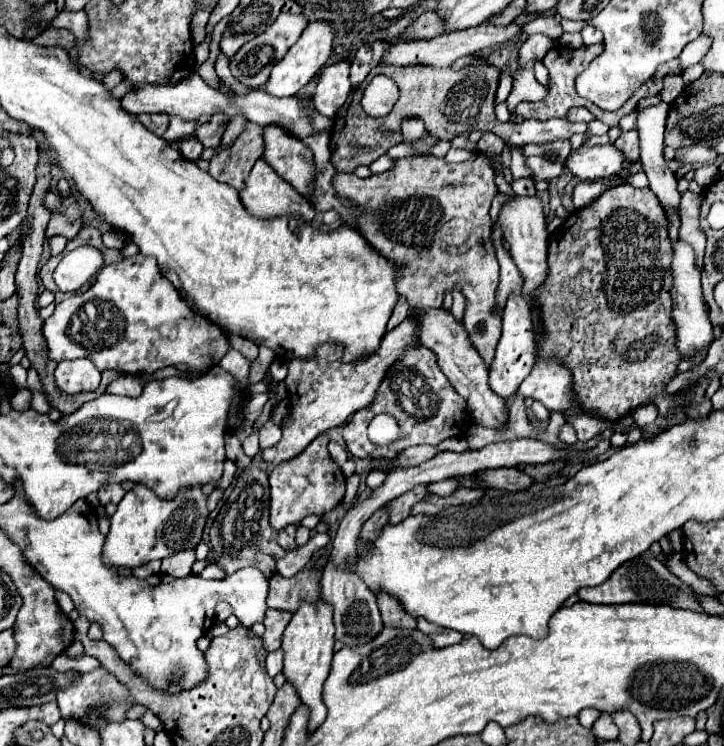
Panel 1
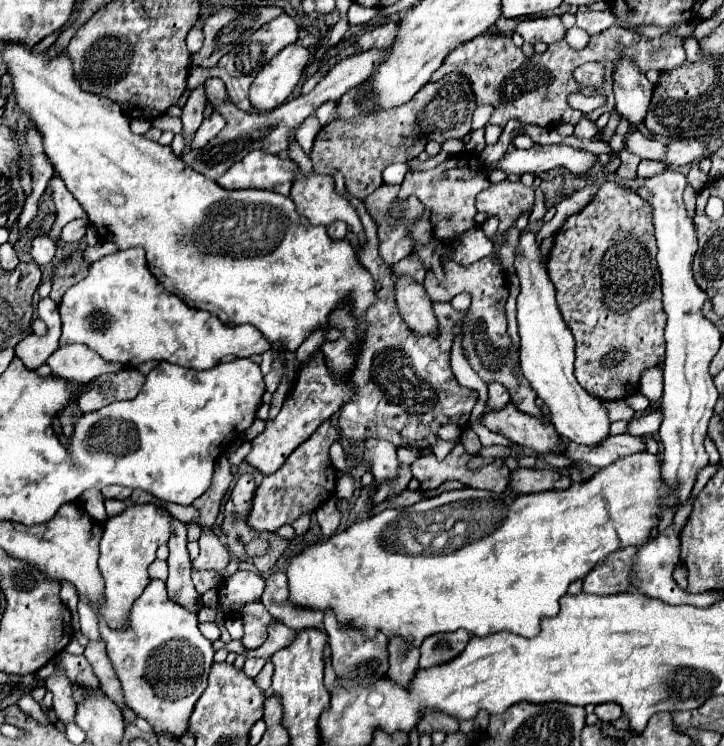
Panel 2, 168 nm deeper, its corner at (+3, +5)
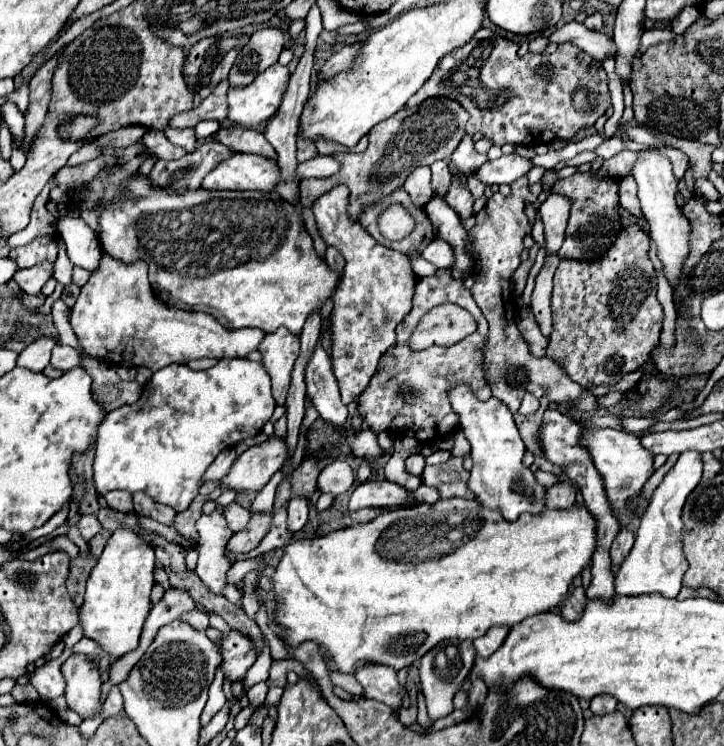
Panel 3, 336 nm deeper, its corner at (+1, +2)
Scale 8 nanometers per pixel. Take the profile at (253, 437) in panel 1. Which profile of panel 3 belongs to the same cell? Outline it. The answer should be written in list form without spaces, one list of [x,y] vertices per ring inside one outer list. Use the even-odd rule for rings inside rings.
[[[225,449],[225,451],[211,463],[211,467],[205,471],[203,483],[205,483],[205,481],[219,481],[219,479],[231,469],[231,465],[233,465],[235,459],[237,459],[237,453],[235,453],[233,449]]]

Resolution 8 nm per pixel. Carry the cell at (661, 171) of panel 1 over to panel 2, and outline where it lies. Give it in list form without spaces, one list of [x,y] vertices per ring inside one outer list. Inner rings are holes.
[[[629,60],[619,62],[613,78],[617,112],[631,124],[631,130],[639,130],[639,124],[645,124],[645,116],[653,98],[653,84]]]

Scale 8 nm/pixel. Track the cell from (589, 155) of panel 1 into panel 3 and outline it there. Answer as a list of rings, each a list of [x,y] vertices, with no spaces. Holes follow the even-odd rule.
[[[511,153],[511,155],[501,155],[495,161],[485,161],[473,171],[473,175],[485,185],[501,185],[501,183],[513,183],[515,179],[527,175],[529,169],[531,169],[529,159]]]

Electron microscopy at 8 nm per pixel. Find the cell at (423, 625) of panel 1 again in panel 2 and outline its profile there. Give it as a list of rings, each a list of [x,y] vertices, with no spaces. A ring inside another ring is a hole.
[[[465,630],[447,632],[447,634],[433,634],[423,640],[421,644],[421,668],[429,668],[433,664],[443,664],[447,660],[453,660],[465,644],[469,642],[469,634]]]

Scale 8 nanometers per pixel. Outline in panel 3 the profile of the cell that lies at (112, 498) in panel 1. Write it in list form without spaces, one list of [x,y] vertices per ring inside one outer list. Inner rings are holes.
[[[111,491],[105,495],[105,501],[115,511],[123,511],[123,513],[133,511],[133,499],[131,499],[131,493],[127,491]]]

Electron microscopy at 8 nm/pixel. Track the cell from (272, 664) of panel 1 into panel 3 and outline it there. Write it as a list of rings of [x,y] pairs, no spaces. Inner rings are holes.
[[[261,681],[257,685],[253,685],[249,691],[247,691],[247,699],[249,699],[249,705],[251,707],[261,707],[263,701],[265,701],[265,695],[267,695],[267,689],[269,689],[269,683],[267,681]]]

